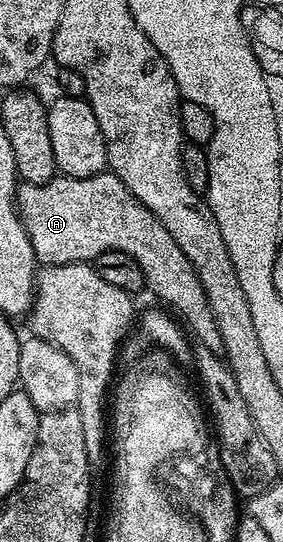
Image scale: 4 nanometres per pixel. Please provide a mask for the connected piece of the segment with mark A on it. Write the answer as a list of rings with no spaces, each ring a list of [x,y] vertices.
[[[102,172],[90,178],[55,176],[47,184],[21,182],[17,187],[17,212],[25,224],[31,248],[42,267],[62,266],[72,262],[89,264],[103,252],[112,250],[127,252],[127,256],[131,256],[131,260],[135,260],[135,264],[143,268],[145,290],[153,293],[158,298],[156,300],[158,303],[175,312],[184,329],[195,339],[196,345],[206,346],[216,355],[222,353],[221,337],[215,324],[215,316],[211,312],[211,303],[207,300],[207,292],[203,292],[203,284],[199,284],[195,268],[191,268],[191,260],[183,256],[183,248],[175,244],[171,232],[163,228],[161,221],[117,179],[116,174]]]

